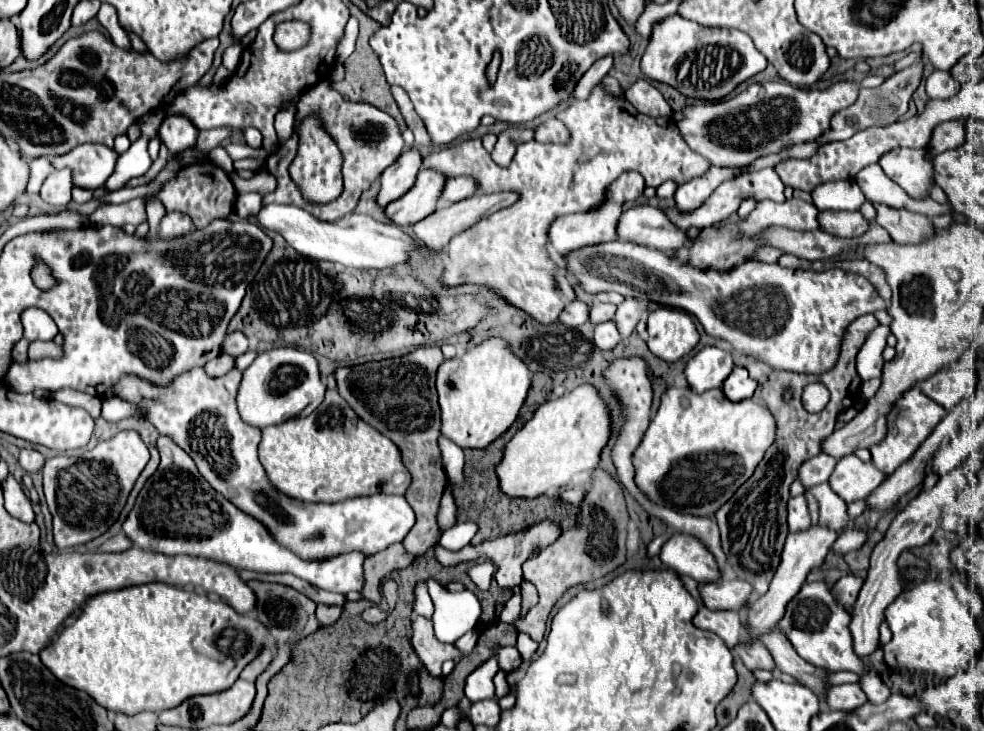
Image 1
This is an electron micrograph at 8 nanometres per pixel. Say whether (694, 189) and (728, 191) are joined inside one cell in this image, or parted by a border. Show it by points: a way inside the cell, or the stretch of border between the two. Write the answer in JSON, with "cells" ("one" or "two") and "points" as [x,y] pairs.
{"cells":"two","points":[[676,206],[683,212],[691,212],[691,210],[699,208],[715,191],[716,187],[719,187],[727,180],[735,179],[747,172]]}

